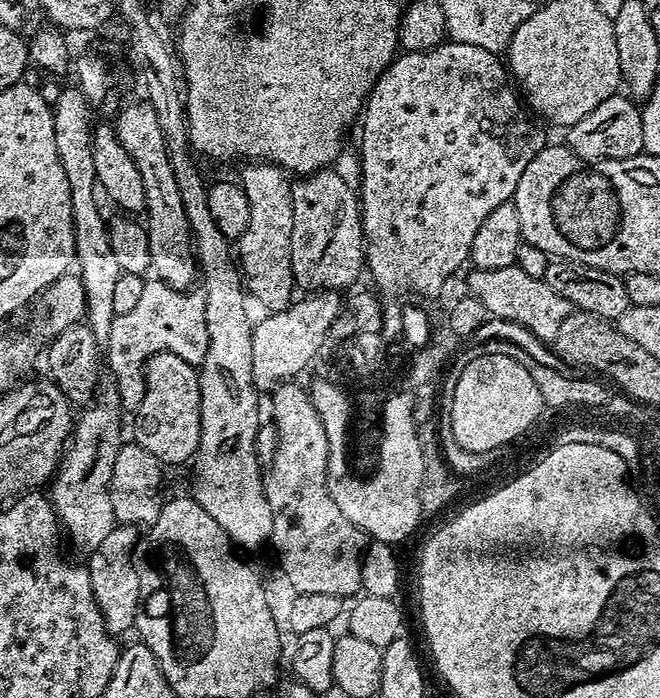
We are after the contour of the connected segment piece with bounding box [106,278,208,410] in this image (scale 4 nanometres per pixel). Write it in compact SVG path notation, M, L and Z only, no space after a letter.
M152 278L149 284L139 285L138 302L126 314L116 314L106 343L106 368L112 371L111 383L116 386L124 410L138 410L146 394L144 366L156 352L178 354L193 366L206 358L206 302L200 290L179 292L162 281Z

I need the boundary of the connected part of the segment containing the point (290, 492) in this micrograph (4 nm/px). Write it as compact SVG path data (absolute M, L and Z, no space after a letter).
M281 382L271 389L270 396L271 423L276 430L276 453L264 476L265 496L273 514L270 547L276 551L292 590L355 597L364 583L366 537L330 498L328 442L322 418L314 410L309 389L300 382Z

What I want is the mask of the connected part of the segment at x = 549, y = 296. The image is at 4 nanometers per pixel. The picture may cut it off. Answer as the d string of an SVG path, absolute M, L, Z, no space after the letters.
M515 266L502 270L469 271L467 291L478 297L482 306L486 306L489 317L509 320L512 324L521 324L532 336L540 340L555 341L562 322L574 311L570 302L562 294L554 294L545 280L539 276L526 274L526 270Z

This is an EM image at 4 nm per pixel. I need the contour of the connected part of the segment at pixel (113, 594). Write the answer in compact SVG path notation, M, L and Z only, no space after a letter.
M132 526L112 528L110 534L106 534L106 538L102 538L102 546L95 548L86 560L90 582L94 586L94 596L102 610L102 618L106 622L108 631L113 634L121 634L120 632L131 633L138 614L138 606L140 605L140 571L136 569L137 557L134 555L138 548L138 535L136 536L136 532L137 529Z

